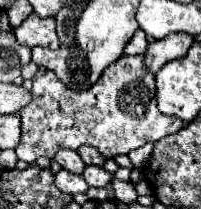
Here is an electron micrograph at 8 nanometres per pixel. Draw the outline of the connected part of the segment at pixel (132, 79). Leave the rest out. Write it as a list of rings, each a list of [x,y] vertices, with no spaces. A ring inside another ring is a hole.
[[[144,54],[122,56],[110,68],[104,70],[104,74],[100,76],[100,100],[94,100],[90,96],[90,88],[88,90],[72,90],[62,80],[58,80],[58,76],[52,74],[50,70],[38,68],[38,72],[34,76],[32,102],[28,106],[24,106],[24,110],[20,110],[22,138],[20,138],[20,144],[16,146],[18,158],[28,164],[36,162],[36,158],[40,158],[40,156],[46,156],[52,160],[58,150],[62,150],[62,148],[78,150],[84,144],[94,146],[106,158],[114,158],[118,154],[128,154],[130,150],[140,148],[146,142],[158,142],[160,138],[178,132],[184,126],[184,122],[180,118],[170,118],[170,116],[160,114],[154,82],[156,82],[156,76],[150,74],[144,66]]]

